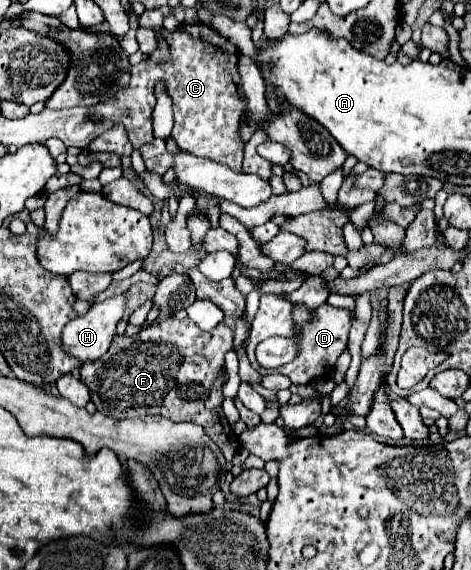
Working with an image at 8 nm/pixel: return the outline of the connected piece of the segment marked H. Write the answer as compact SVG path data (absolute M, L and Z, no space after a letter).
M124 295L90 307L86 315L72 319L62 331L62 349L80 363L100 359L116 335L116 323L124 313Z

